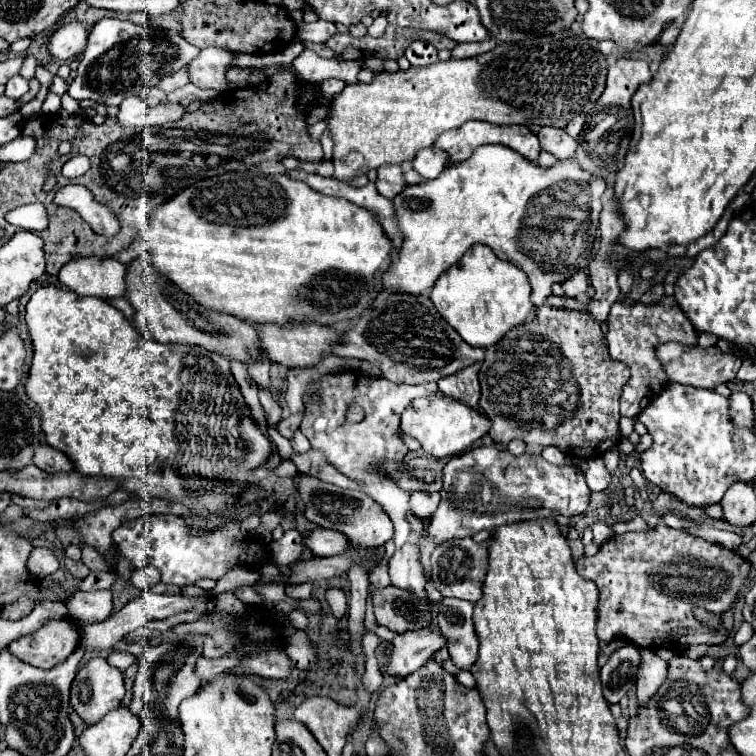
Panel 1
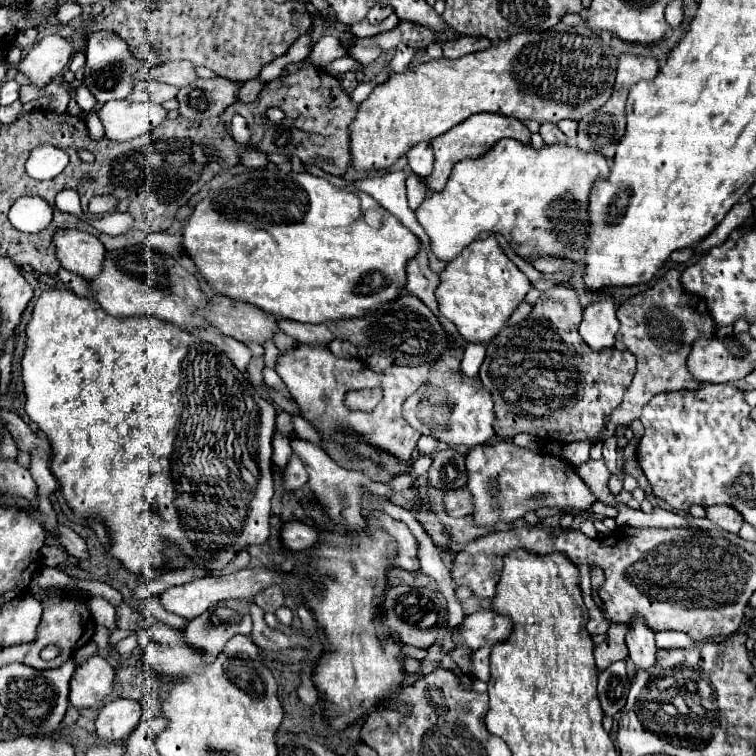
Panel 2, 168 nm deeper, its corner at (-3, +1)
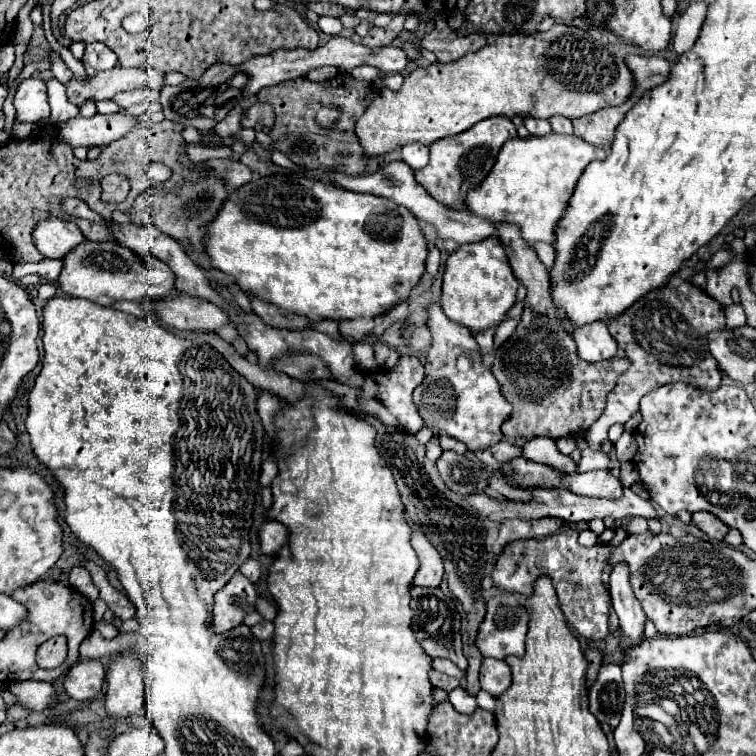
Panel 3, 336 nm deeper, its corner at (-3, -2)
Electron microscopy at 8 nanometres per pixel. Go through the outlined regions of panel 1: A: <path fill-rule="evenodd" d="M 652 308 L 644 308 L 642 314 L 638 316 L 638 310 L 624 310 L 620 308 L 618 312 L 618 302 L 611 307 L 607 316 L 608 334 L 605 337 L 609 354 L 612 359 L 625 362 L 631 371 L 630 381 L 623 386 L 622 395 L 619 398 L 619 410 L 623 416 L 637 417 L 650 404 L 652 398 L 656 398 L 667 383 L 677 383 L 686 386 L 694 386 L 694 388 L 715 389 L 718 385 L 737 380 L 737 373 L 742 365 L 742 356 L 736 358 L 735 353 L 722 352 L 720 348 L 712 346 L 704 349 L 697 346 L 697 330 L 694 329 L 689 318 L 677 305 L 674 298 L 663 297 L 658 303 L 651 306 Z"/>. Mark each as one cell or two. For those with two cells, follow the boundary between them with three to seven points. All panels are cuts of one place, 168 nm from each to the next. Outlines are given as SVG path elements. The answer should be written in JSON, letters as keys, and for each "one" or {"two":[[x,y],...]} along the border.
{"A":{"two":[[696,345],[688,346],[668,341],[654,349],[656,359],[669,382]]}}

